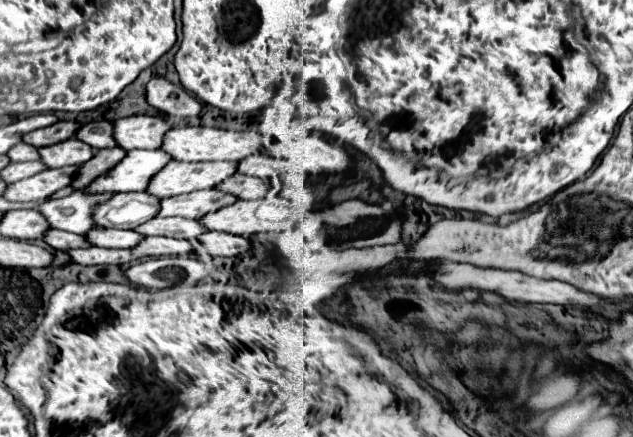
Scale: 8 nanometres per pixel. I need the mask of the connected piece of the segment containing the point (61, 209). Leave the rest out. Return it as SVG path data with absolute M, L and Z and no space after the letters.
M74 190L66 198L42 202L36 210L46 218L50 228L72 232L72 234L86 234L94 226L92 220L94 204L104 202L106 198L112 198L112 194L88 196L80 190Z

